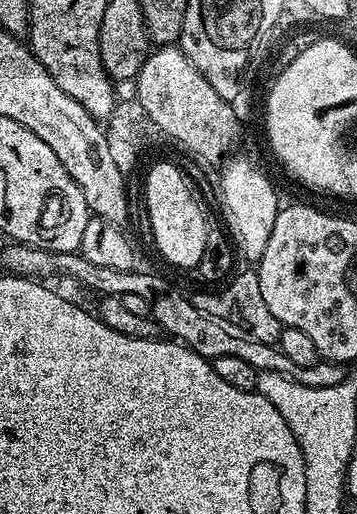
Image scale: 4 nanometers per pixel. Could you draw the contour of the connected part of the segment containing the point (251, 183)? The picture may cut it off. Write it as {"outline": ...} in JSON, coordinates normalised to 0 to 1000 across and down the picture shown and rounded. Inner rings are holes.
{"outline":[[[664,307],[613,346],[613,385],[619,377],[619,416],[636,453],[661,484],[689,502],[689,512],[731,508],[737,482],[759,467],[759,444],[770,444],[770,420],[782,407],[776,377],[754,356],[754,346],[731,331],[717,331],[686,307]]]}

